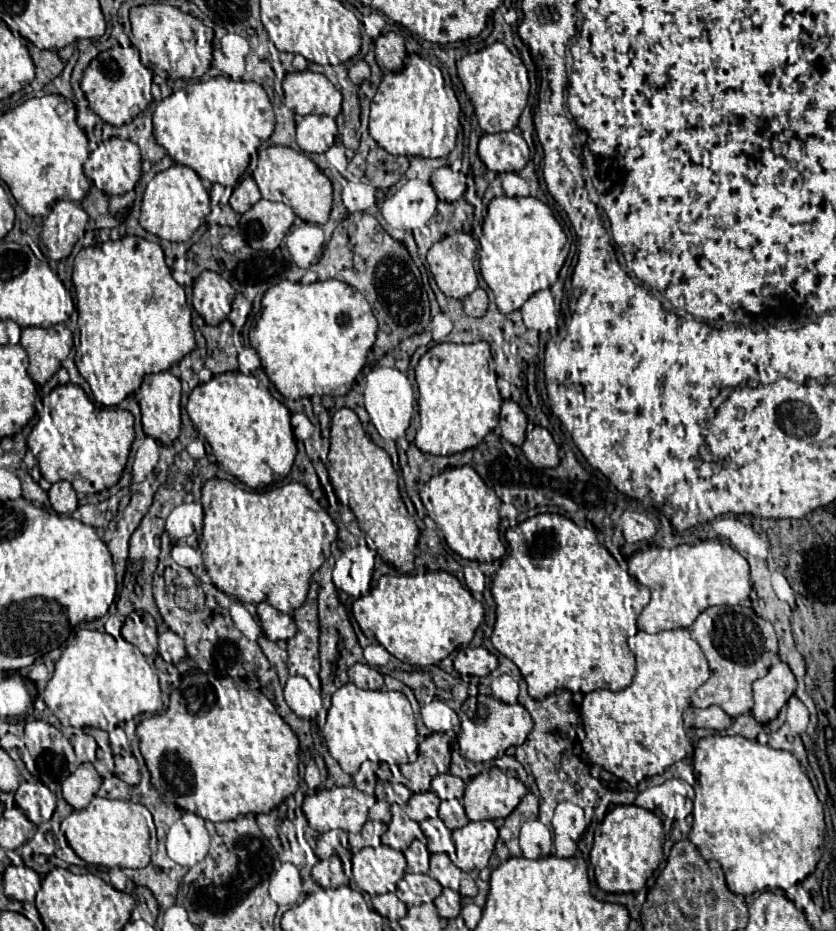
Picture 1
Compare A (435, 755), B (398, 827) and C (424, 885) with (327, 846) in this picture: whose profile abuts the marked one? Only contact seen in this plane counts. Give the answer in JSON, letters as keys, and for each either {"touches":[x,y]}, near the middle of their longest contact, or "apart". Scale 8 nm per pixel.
{"A":"apart","B":"apart","C":"apart"}

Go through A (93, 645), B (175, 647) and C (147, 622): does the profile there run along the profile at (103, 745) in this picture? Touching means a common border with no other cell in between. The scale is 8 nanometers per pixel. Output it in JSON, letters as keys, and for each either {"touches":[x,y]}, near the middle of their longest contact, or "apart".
{"A":{"touches":[94,727]},"B":"apart","C":"apart"}

